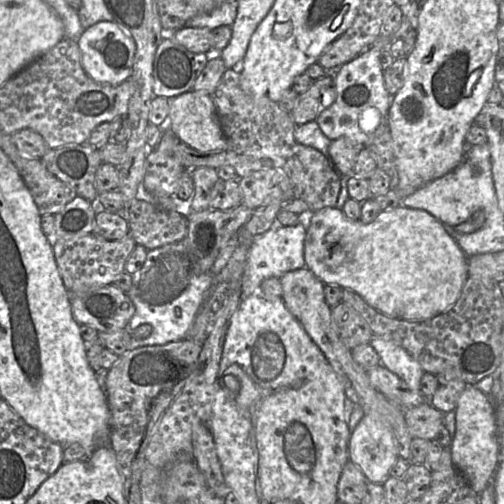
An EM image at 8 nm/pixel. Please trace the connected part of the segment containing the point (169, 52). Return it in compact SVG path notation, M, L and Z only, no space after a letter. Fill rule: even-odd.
M166 35L154 57L153 94L170 99L190 91L210 56L209 52L190 52Z

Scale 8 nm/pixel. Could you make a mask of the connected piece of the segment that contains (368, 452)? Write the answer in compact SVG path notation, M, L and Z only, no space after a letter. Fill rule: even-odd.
M365 413L351 432L348 458L363 472L368 482L381 484L398 458L395 439L379 414Z

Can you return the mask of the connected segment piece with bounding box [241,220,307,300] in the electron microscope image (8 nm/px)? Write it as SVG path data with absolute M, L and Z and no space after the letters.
M305 220L294 225L271 228L252 238L246 266L242 276L241 300L259 292L261 283L270 277L282 277L286 272L305 268L304 241L307 228Z

